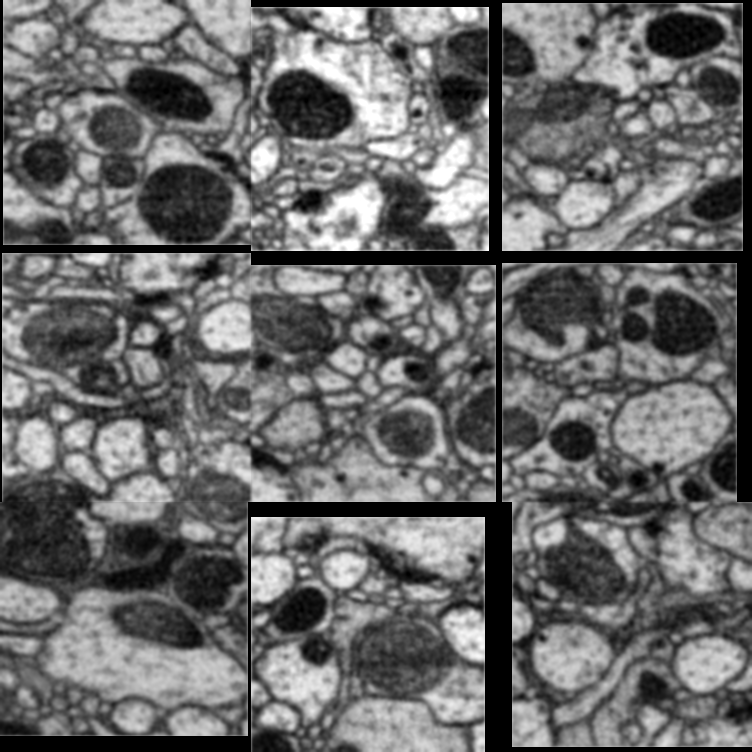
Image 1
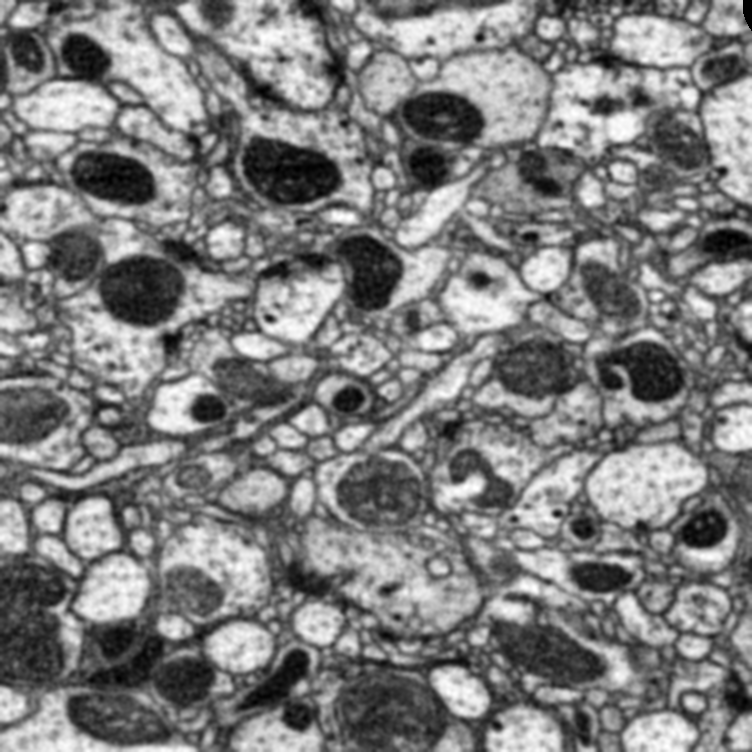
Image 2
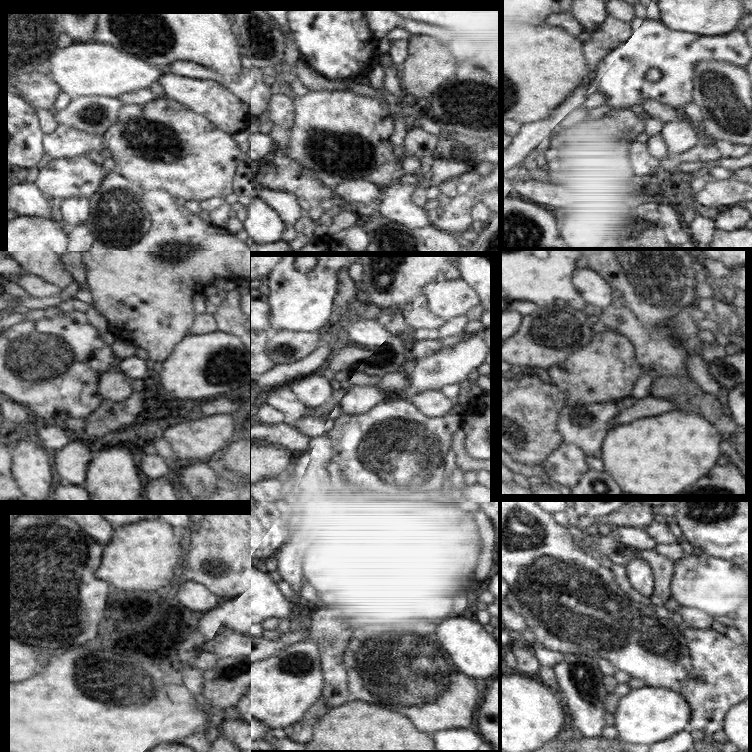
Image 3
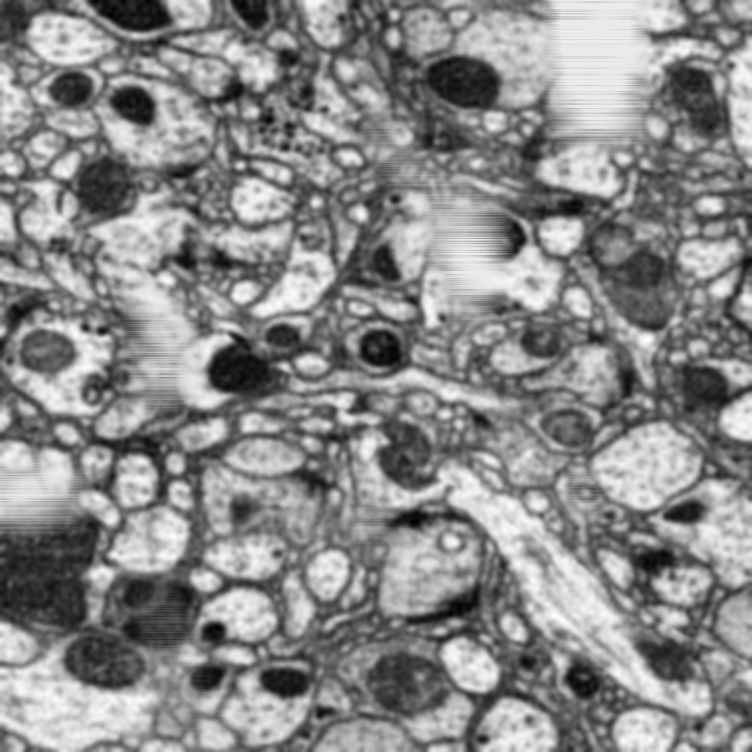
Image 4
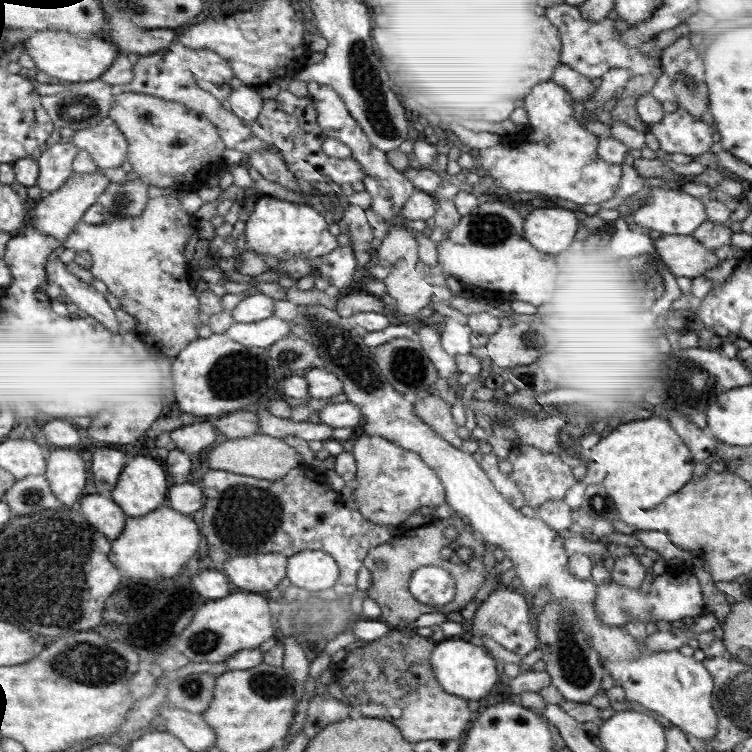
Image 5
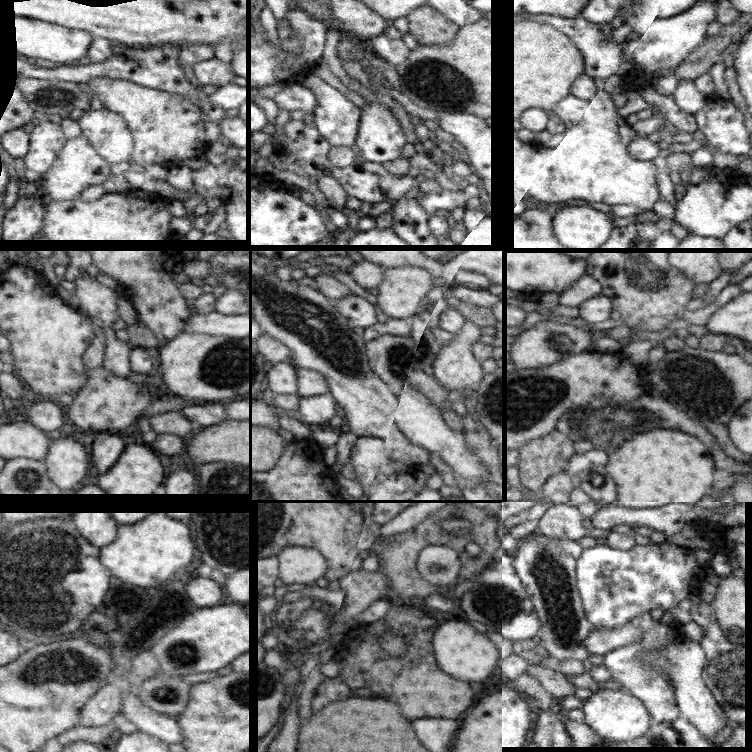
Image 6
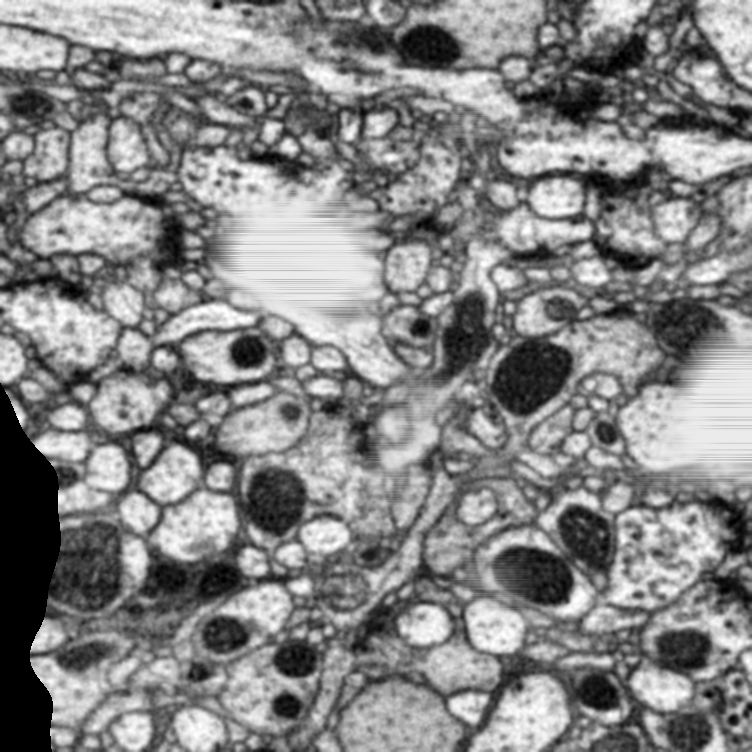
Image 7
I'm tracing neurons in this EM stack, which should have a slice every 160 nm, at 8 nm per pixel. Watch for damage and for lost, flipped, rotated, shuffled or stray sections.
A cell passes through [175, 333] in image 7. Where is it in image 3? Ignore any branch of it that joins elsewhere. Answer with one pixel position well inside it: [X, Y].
[301, 301]

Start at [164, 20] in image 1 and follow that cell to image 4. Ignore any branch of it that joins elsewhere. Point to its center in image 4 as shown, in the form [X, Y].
[61, 40]

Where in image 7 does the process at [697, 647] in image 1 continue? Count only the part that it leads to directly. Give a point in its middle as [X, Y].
[663, 690]

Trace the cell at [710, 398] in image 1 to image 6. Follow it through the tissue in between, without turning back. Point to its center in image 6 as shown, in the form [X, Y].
[664, 473]

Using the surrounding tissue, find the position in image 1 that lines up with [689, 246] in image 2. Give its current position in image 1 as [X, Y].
[718, 183]

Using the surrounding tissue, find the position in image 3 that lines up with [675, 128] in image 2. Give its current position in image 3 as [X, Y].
[734, 101]

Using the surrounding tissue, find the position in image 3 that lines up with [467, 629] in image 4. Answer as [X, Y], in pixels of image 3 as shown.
[460, 612]

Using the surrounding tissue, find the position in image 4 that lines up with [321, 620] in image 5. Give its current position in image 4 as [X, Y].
[319, 616]

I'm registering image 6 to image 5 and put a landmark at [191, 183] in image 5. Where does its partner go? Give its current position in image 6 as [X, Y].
[183, 168]

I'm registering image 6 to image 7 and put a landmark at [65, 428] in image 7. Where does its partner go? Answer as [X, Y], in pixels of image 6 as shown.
[34, 422]

